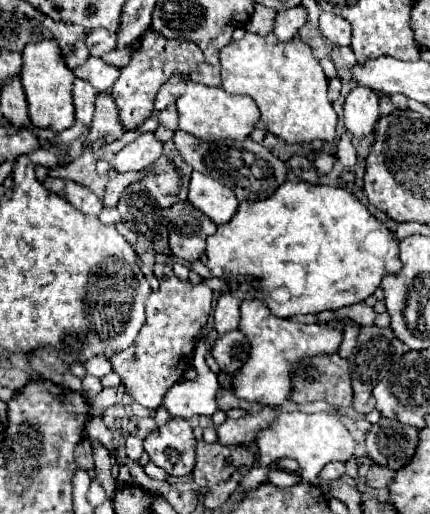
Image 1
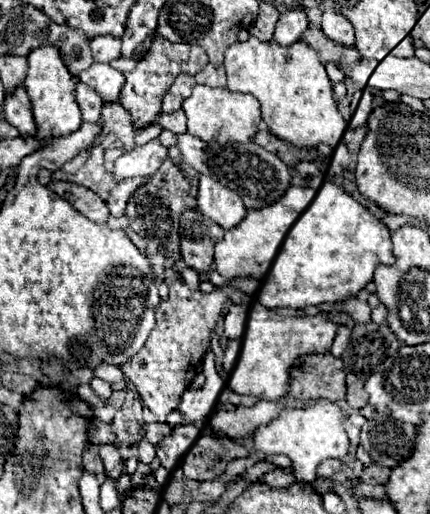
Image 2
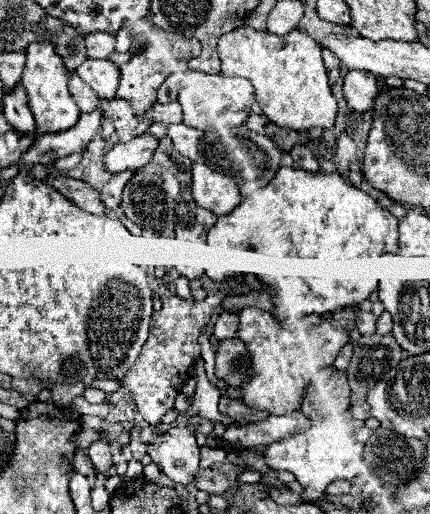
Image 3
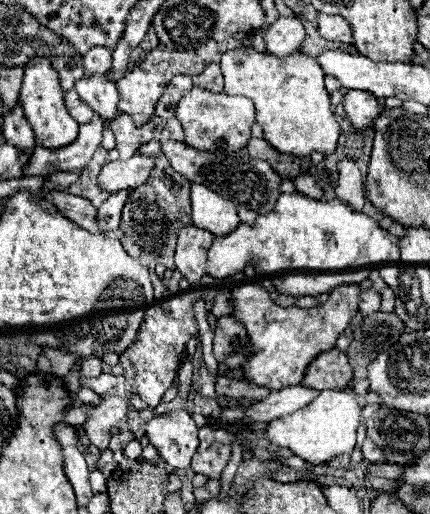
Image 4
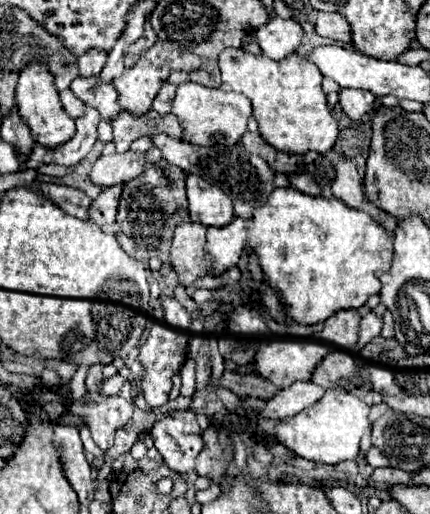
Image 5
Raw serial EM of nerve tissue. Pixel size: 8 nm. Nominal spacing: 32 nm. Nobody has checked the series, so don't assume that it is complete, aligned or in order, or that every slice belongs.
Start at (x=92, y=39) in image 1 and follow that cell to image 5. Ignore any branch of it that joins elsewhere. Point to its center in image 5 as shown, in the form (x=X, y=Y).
(x=93, y=63)

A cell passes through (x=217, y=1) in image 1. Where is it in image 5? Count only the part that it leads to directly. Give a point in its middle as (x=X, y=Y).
(x=207, y=23)

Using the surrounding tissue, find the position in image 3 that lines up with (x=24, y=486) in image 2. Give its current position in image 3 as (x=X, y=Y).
(x=17, y=492)

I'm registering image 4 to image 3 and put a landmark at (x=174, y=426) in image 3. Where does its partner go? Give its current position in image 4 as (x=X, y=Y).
(x=172, y=408)

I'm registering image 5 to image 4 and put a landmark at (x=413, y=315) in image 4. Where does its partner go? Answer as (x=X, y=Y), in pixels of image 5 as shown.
(x=412, y=341)

